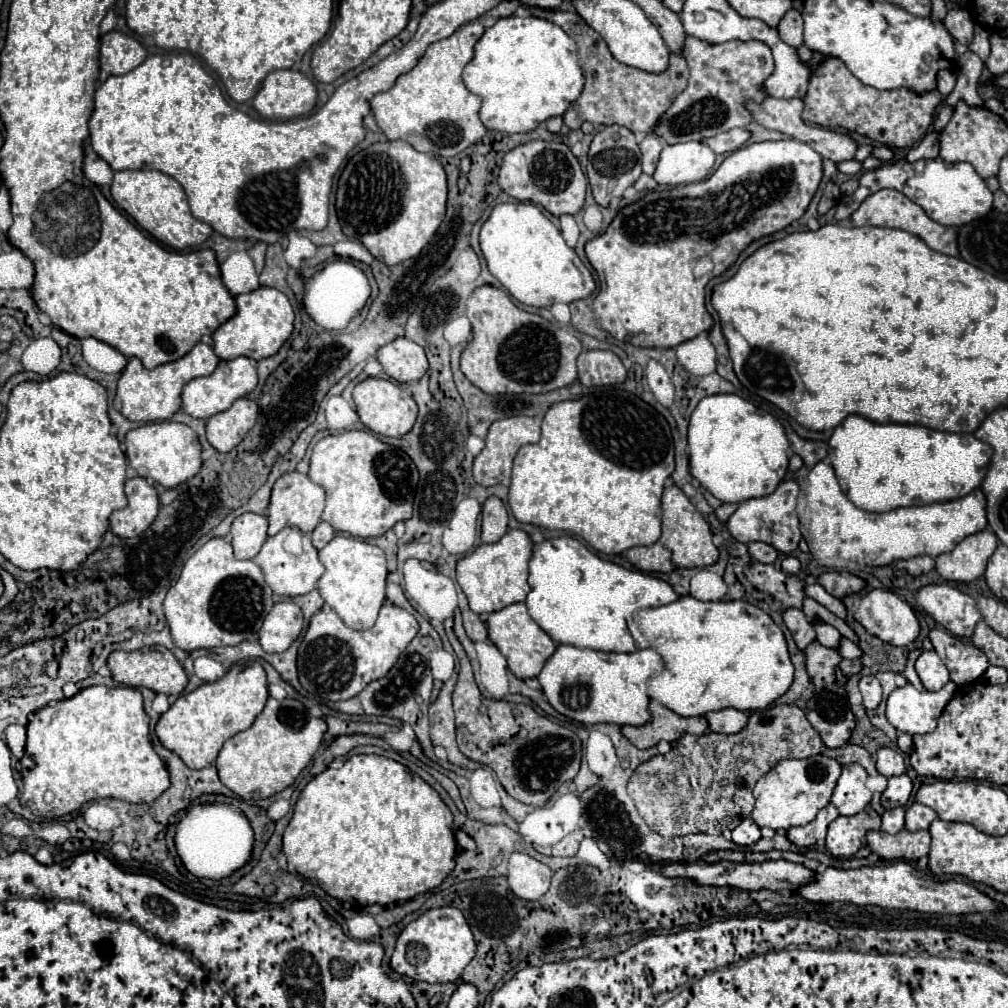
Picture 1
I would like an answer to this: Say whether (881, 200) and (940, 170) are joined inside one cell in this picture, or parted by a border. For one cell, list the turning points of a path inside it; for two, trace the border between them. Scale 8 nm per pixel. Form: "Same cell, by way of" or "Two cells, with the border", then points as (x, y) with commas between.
Two cells, with the border (856, 210), (866, 197), (880, 189), (887, 188), (897, 189), (900, 193), (904, 193), (910, 201), (914, 201), (916, 205), (919, 205), (924, 210)

